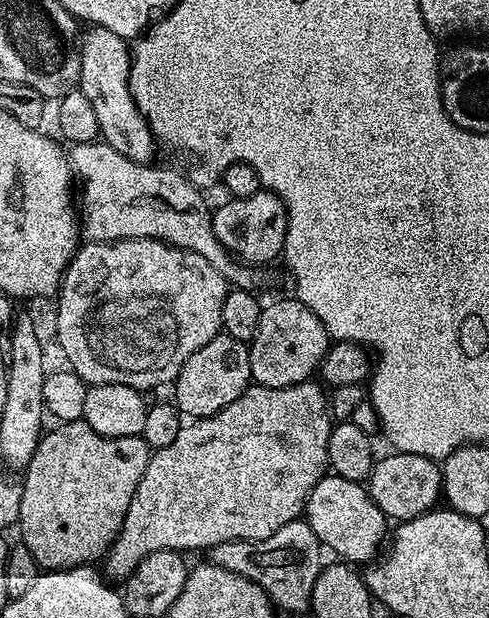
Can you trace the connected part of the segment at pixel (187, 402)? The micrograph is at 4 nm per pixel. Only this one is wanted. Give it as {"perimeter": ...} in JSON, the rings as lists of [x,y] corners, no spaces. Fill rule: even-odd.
{"perimeter":[[[220,332],[212,340],[208,340],[204,348],[192,352],[192,356],[184,360],[172,383],[172,402],[179,414],[187,419],[211,418],[216,412],[228,408],[228,404],[239,398],[251,382],[249,345]]]}

